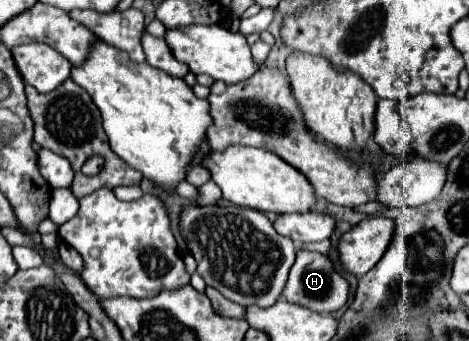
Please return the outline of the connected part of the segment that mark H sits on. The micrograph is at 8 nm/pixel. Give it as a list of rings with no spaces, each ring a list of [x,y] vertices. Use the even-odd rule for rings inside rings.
[[[298,248],[296,262],[290,268],[290,276],[282,292],[286,302],[302,304],[304,308],[310,308],[312,312],[318,312],[318,314],[332,314],[342,306],[346,306],[348,294],[350,294],[350,282],[344,278],[344,274],[334,270],[334,262],[326,254]]]

